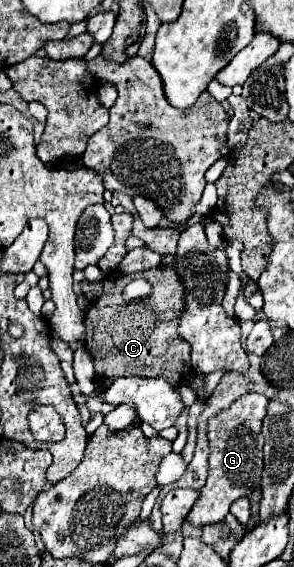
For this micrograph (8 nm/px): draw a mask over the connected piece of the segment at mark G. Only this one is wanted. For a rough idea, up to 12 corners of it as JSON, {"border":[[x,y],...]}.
{"border":[[268,398],[208,420],[210,470],[186,522],[224,520],[260,484]]}

